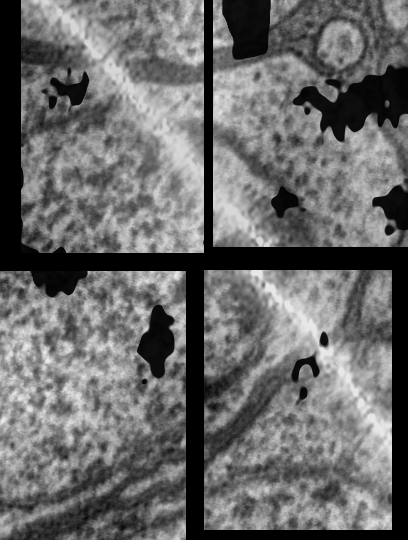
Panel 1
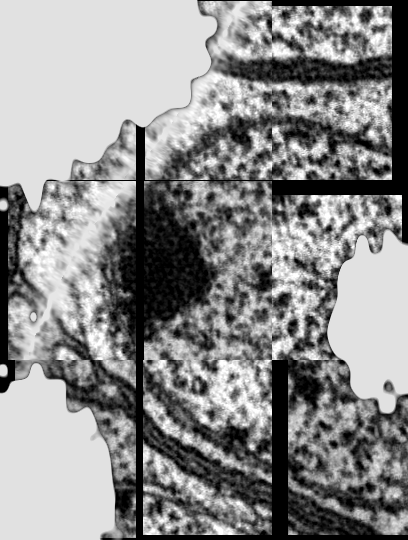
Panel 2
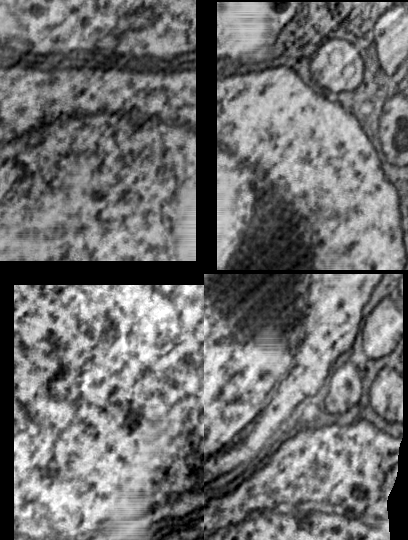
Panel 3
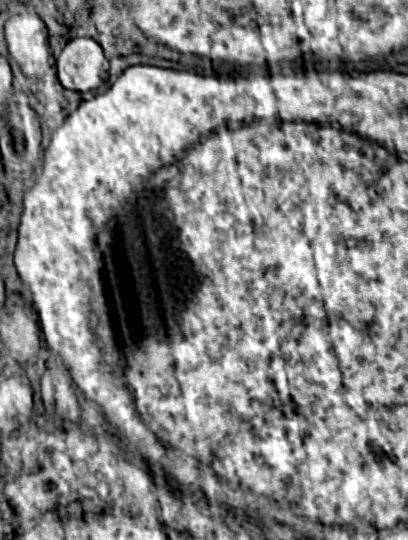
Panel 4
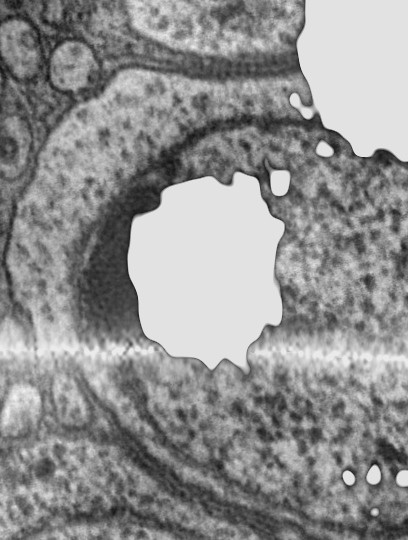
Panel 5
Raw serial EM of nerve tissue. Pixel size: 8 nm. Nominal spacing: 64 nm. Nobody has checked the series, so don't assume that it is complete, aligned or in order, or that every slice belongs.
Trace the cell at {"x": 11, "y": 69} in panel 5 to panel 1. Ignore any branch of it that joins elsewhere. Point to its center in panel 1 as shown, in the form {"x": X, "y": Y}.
{"x": 402, "y": 0}

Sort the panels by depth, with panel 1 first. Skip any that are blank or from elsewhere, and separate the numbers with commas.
1, 2, 3, 4, 5

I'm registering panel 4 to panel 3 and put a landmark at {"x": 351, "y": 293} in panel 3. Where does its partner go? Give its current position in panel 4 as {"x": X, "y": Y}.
{"x": 50, "y": 290}

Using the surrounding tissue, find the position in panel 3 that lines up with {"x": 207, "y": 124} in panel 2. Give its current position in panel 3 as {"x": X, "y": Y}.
{"x": 225, "y": 135}

